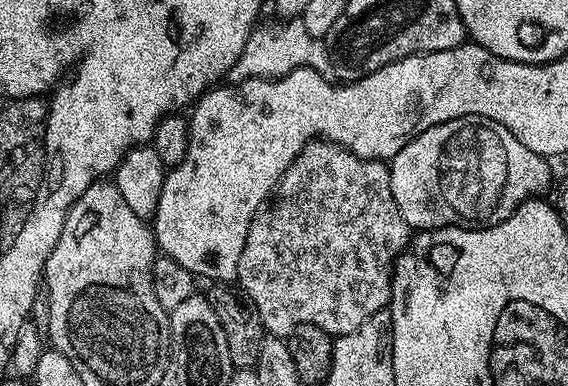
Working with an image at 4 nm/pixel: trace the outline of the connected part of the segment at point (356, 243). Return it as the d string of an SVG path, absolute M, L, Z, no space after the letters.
M317 138L305 144L302 151L296 155L296 161L288 167L286 174L280 179L278 195L267 207L257 212L252 220L250 230L246 234L246 246L242 246L242 258L238 262L236 271L239 287L254 302L264 323L265 333L287 338L294 330L294 326L313 324L322 326L322 330L329 332L333 338L345 336L358 330L358 326L362 326L362 322L366 322L366 318L370 318L375 312L383 312L389 307L392 298L392 265L396 263L400 253L407 248L410 229L402 214L398 212L394 194L390 194L388 170L389 165L385 161L364 160L343 148L341 144L333 144L324 138Z

